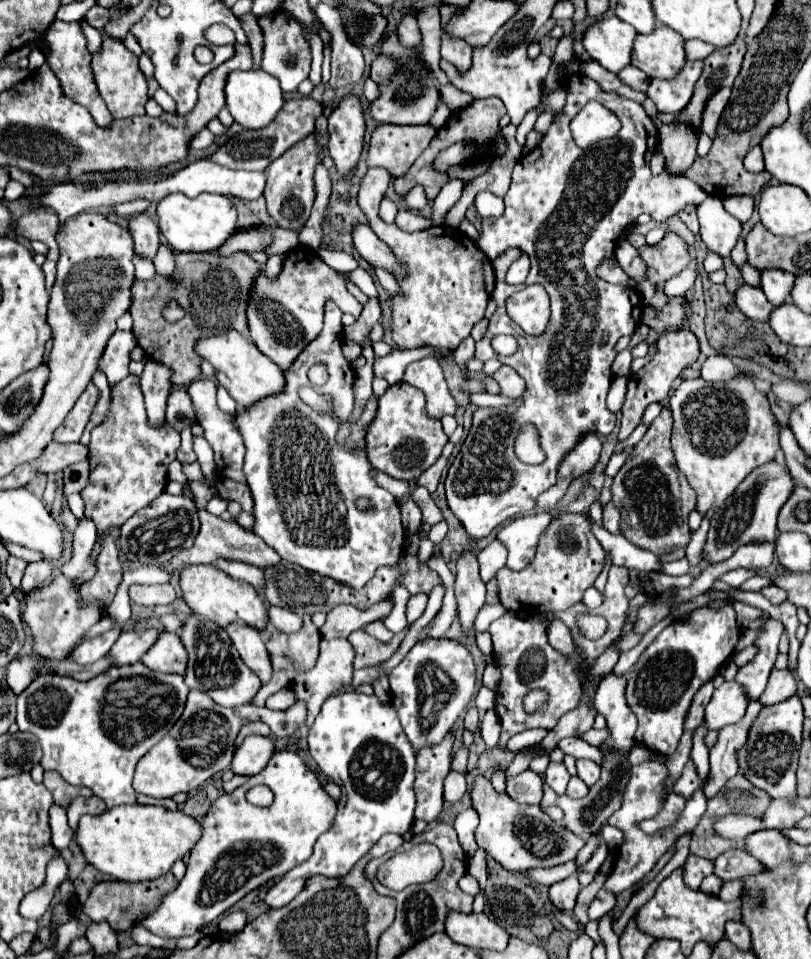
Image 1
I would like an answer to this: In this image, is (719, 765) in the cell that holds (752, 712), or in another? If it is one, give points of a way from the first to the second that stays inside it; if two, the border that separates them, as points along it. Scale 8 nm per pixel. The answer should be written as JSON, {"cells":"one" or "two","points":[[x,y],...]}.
{"cells":"one","points":[[727,754],[722,765]]}

